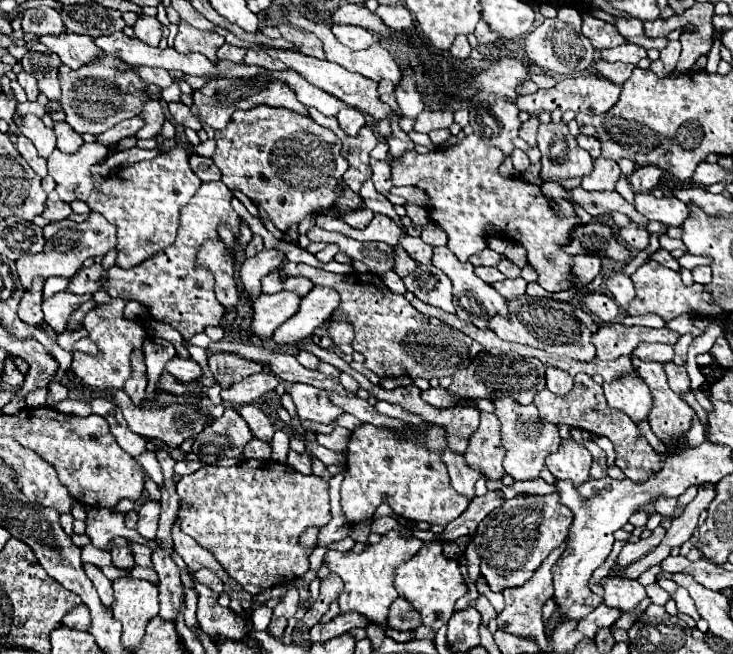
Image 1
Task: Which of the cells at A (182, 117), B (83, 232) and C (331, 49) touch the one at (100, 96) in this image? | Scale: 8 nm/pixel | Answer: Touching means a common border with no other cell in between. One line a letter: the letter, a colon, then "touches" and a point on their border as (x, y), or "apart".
A: apart
B: apart
C: apart

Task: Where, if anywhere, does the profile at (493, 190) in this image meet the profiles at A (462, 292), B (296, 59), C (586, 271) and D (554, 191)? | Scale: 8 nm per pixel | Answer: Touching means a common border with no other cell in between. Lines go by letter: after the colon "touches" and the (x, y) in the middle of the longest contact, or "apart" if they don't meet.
A: touches (455, 255)
B: touches (402, 154)
C: touches (572, 273)
D: touches (544, 194)

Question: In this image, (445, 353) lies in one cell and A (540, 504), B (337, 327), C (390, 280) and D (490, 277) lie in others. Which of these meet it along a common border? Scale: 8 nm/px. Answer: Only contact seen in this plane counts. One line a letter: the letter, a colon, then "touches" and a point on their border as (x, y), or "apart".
A: apart
B: touches (350, 323)
C: touches (388, 287)
D: apart

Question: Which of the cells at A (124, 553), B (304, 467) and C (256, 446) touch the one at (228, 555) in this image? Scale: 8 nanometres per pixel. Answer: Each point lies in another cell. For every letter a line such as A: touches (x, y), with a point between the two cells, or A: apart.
A: apart
B: touches (298, 470)
C: touches (256, 458)

